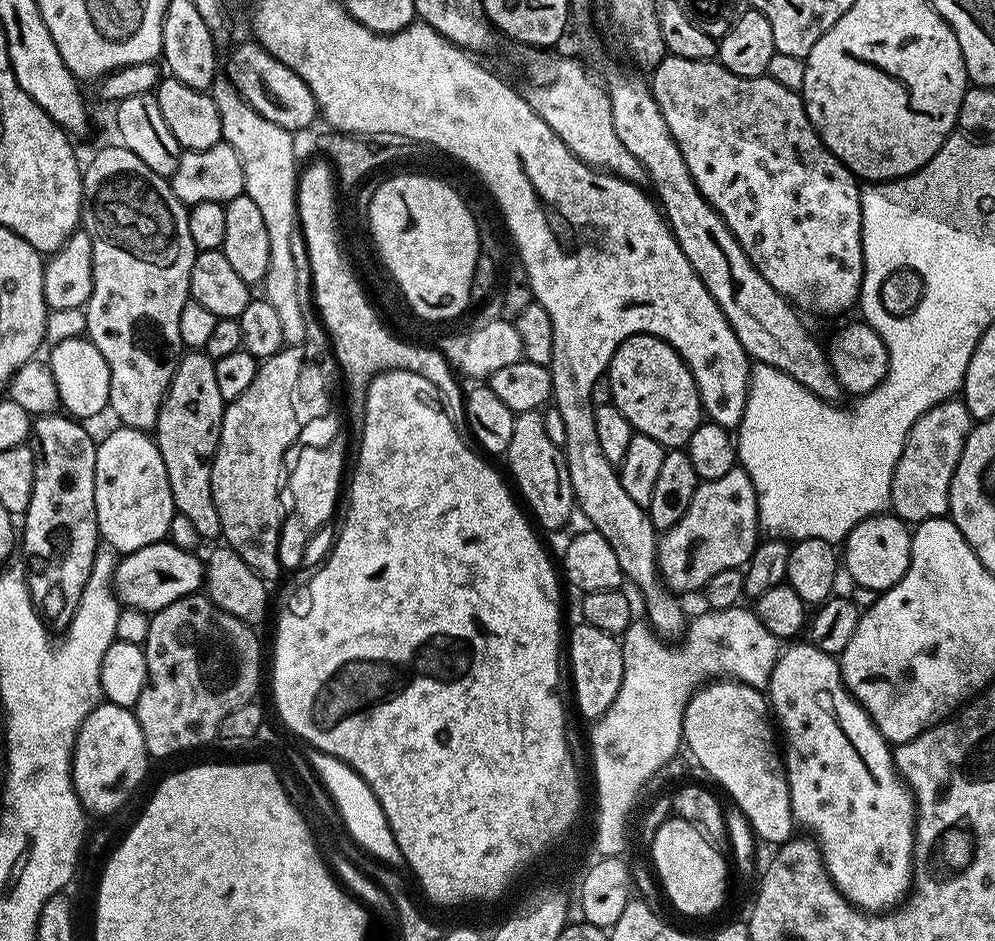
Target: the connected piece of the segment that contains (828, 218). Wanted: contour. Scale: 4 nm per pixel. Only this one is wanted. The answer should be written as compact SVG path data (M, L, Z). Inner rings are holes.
M671 54L651 69L650 87L658 106L662 110L662 118L666 118L666 126L678 142L678 150L682 150L682 158L686 158L686 166L698 186L698 190L710 202L710 206L726 222L726 226L734 234L738 246L750 258L752 265L797 309L808 312L821 312L824 316L832 316L835 312L844 312L860 299L860 287L864 277L864 255L862 254L862 206L860 205L860 189L857 177L852 175L847 166L829 150L814 130L810 118L804 109L804 101L800 92L791 92L786 86L774 82L767 74L762 76L739 76L726 70L716 60L691 60L678 58Z

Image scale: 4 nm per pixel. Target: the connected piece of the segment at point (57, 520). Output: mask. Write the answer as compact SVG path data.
M68 414L38 416L32 421L30 447L34 454L34 490L30 494L30 506L22 517L22 567L26 573L32 605L52 630L67 628L74 618L78 602L82 598L82 590L90 578L92 563L102 542L94 506L97 441L92 440L91 434L83 426L85 425L79 419Z

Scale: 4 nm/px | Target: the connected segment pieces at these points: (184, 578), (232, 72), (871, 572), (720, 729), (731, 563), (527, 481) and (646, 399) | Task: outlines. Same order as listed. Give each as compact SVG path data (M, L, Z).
M167 539L142 546L142 550L121 555L112 575L112 591L125 608L137 608L149 614L178 602L178 598L199 593L204 582L205 561L196 552L187 552Z
M249 40L238 45L228 56L225 75L248 104L279 128L298 132L308 127L318 116L316 99L302 78L288 66L278 62L263 47Z
M895 514L871 516L854 526L842 541L842 568L852 575L860 588L869 588L872 594L879 594L893 588L906 574L910 566L912 532L909 525Z
M720 678L697 688L688 699L684 711L684 744L692 751L693 758L728 791L727 799L741 808L752 831L761 841L764 839L771 846L779 846L793 839L794 821L788 773L778 747L777 733L770 719L770 705L761 689L727 678Z
M737 466L730 470L730 474L722 474L722 478L703 481L694 490L694 499L690 502L690 510L686 510L684 517L659 537L656 546L656 566L660 578L670 592L699 593L710 582L710 578L714 578L714 574L722 574L722 570L731 568L743 569L747 565L748 561L752 559L752 553L758 547L756 532L760 531L760 515L758 514L754 482L750 482L750 478L743 468Z
M543 411L518 412L515 417L514 435L510 437L506 453L508 468L516 479L518 492L520 487L522 500L524 495L523 503L535 523L541 529L544 527L548 532L556 532L571 518L572 512L574 516L576 508L576 495L570 486L570 470L564 461L564 453L561 445L550 442L550 437L546 435Z
M631 336L618 346L608 364L607 378L612 391L612 403L631 422L636 432L654 438L666 450L683 449L690 442L690 434L702 422L700 391L686 366L686 362L672 349L672 345L656 336Z

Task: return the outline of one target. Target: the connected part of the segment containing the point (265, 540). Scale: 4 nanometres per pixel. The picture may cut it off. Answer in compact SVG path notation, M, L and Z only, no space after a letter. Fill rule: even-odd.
M285 346L257 367L254 382L224 409L220 441L212 463L212 493L218 506L220 536L265 582L282 575L279 540L282 527L280 489L285 475L284 456L296 443L301 425L294 416L289 391L306 361L305 349Z

